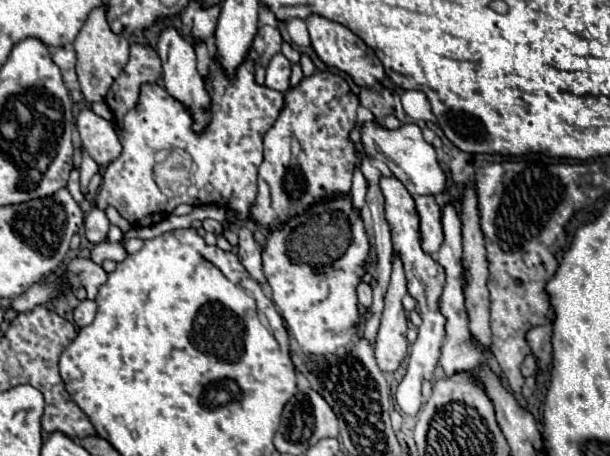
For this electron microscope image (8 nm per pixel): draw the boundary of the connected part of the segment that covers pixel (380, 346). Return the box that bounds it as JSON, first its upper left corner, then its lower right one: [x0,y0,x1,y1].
[374,257,408,371]

